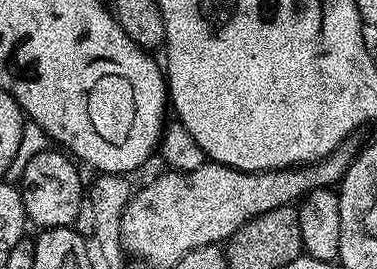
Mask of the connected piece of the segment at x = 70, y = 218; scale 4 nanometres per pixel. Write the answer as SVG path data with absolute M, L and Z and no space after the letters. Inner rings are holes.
M48 150L29 158L18 177L17 187L27 219L34 227L36 224L36 229L70 228L74 225L78 208L85 199L85 182L83 184L79 177L79 171L80 165L70 155L59 150Z

